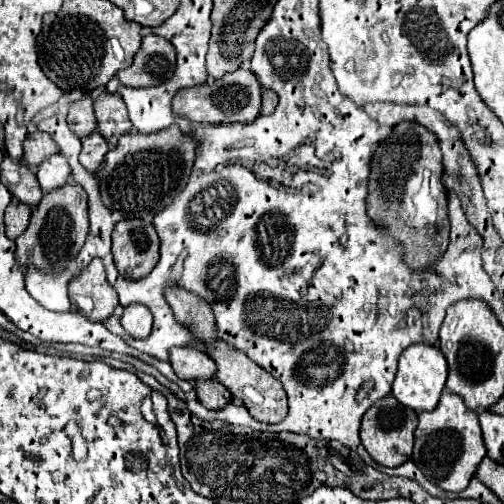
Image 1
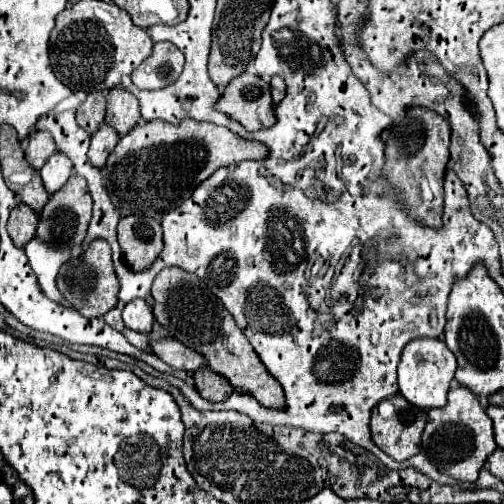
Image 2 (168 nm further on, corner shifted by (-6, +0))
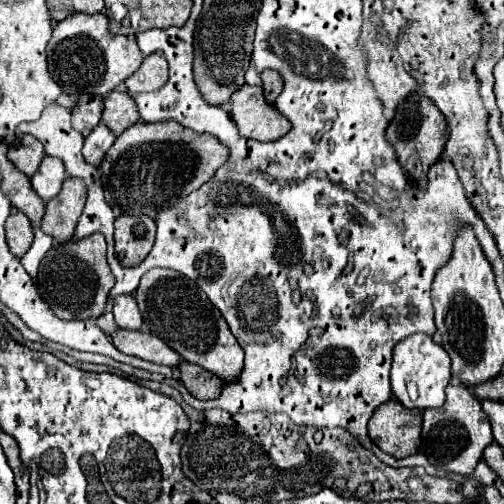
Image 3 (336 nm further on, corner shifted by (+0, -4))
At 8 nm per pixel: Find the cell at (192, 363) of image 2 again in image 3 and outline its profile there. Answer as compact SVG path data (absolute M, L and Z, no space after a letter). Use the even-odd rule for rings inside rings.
M117 328L111 334L111 342L117 350L121 350L123 354L129 354L129 356L137 356L137 358L143 358L143 360L149 360L155 364L165 364L165 366L179 364L177 352L173 352L163 340L159 340L157 336L153 336L149 332Z

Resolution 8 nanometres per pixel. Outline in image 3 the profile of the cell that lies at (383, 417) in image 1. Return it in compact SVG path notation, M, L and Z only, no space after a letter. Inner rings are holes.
M391 398L369 420L369 438L393 458L405 458L421 446L421 412L409 410Z

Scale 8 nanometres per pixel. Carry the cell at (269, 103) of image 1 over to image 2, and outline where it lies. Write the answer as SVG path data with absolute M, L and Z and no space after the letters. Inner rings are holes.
M275 76L275 78L271 80L271 94L273 94L273 104L275 104L275 106L285 98L285 82L283 82L283 78Z

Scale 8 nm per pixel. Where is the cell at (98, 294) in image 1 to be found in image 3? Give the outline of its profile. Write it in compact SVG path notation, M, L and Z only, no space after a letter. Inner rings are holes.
M95 232L81 240L69 240L51 248L39 264L37 274L37 288L49 308L61 320L85 320L85 318L99 318L107 304L109 290L115 284L111 268L105 258L105 238L103 234Z

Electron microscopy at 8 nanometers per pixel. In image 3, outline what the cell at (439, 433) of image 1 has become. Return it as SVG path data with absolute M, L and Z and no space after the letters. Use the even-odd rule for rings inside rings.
M463 384L447 386L447 400L441 408L429 408L423 412L423 444L421 452L439 470L451 470L469 476L483 456L483 450L493 442L491 424L481 410L481 402L473 396L473 390Z

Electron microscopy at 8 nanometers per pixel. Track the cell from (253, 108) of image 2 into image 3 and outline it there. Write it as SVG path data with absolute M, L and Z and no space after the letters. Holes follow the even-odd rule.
M245 84L241 90L237 90L231 98L231 116L237 122L239 134L245 138L253 138L259 142L273 142L279 140L289 132L289 120L271 104L265 102L263 98L263 88L261 86L249 86Z

